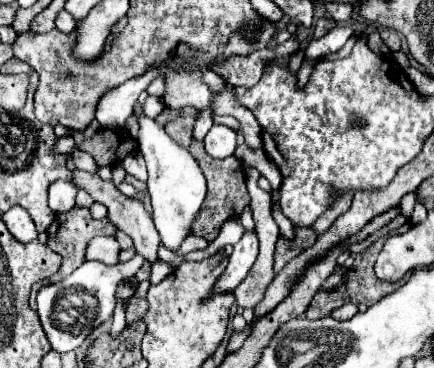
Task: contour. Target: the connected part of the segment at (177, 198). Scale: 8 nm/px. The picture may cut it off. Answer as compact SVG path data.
M138 114L138 118L138 150L148 166L148 194L152 198L152 220L162 238L162 244L170 252L176 252L182 242L192 234L192 224L206 200L206 178L200 172L200 166L196 164L192 154L186 148L178 146L156 120L144 118L142 114Z

